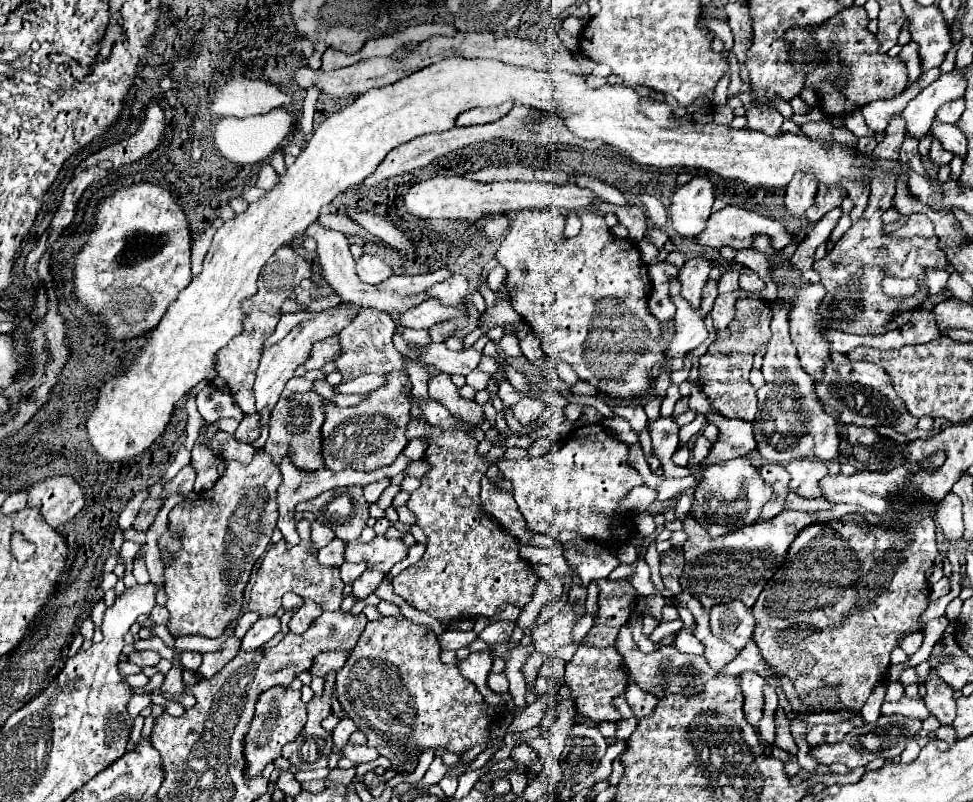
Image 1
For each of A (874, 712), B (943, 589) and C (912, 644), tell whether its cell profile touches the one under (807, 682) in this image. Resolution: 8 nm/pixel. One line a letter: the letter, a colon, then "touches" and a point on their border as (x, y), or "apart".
A: touches (867, 698)
B: touches (928, 595)
C: touches (908, 634)

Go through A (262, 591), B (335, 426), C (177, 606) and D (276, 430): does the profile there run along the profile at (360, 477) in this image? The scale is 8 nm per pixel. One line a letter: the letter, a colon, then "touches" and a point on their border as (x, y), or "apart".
A: touches (298, 535)
B: touches (363, 470)
C: touches (276, 495)
D: touches (297, 467)

